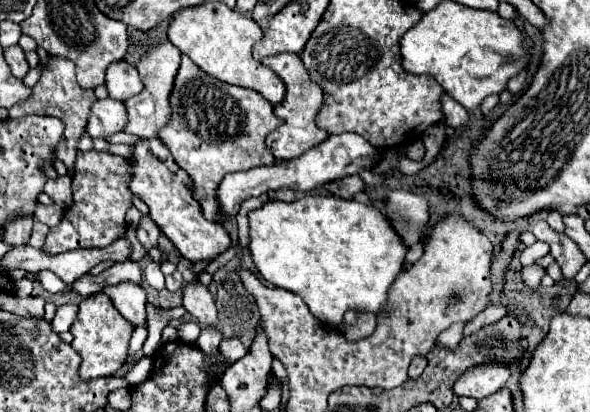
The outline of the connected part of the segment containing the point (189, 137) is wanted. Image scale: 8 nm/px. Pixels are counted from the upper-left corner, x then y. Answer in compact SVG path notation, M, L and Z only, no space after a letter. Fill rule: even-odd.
M185 54L181 56L181 66L175 74L169 104L171 118L163 130L159 130L159 140L163 140L175 162L189 174L193 196L201 204L203 216L207 220L215 220L219 214L219 206L215 202L219 182L225 174L243 170L243 154L247 154L247 166L253 166L249 154L269 154L265 136L279 126L279 118L261 94L249 88L225 84L205 74Z

